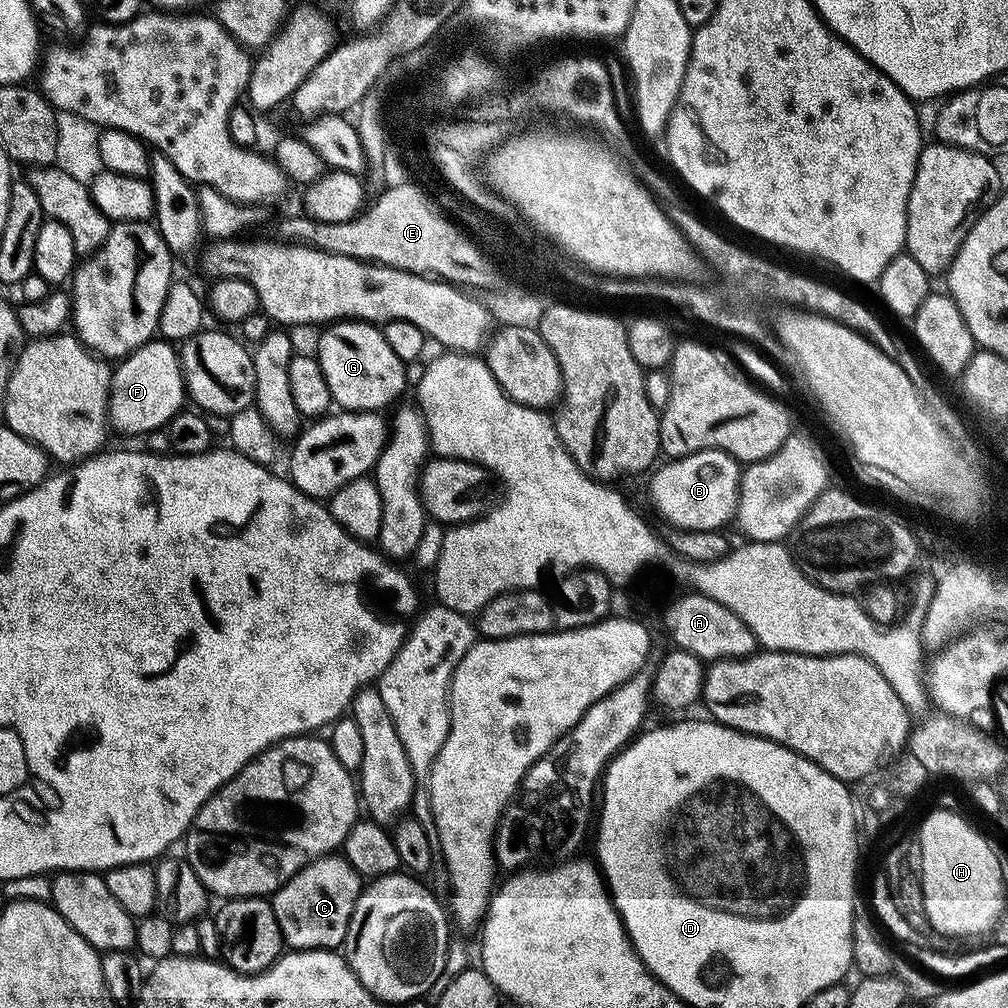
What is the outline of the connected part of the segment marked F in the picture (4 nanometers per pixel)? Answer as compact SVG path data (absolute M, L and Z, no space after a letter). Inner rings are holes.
M153 338L123 357L112 373L108 418L113 429L139 437L163 429L186 404L184 375L177 349L163 338ZM185 400L185 404L184 404Z

